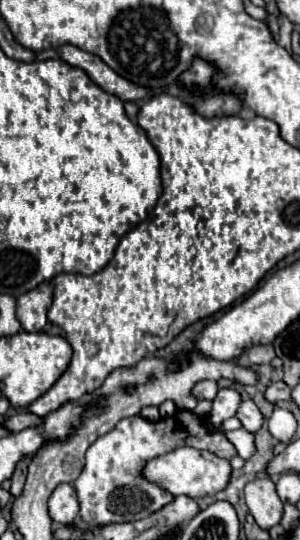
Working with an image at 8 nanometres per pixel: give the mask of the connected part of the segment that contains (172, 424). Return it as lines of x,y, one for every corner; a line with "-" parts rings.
182,410
160,422
148,422
142,416
122,420
110,434
98,438
98,442
94,442
94,446
86,452
84,470
74,482
80,500
80,518
88,524
118,524
142,520
166,506
174,496
166,494
166,490
158,490
158,486
150,486
150,482
140,478
140,470
146,460
162,456
186,442
192,448
204,448
224,458
232,458
236,454
234,446
220,432
206,428
204,420
190,410

